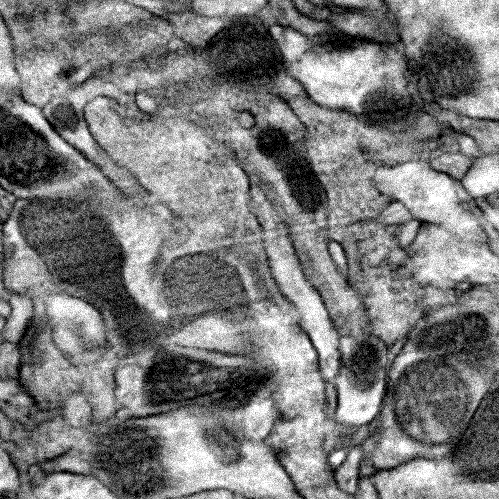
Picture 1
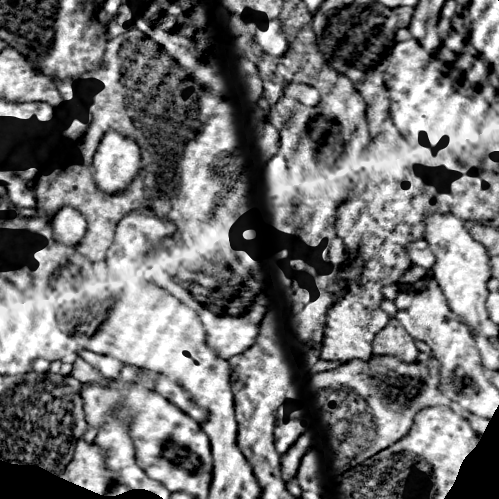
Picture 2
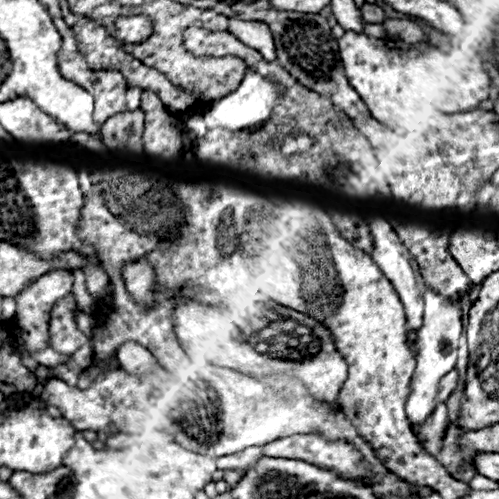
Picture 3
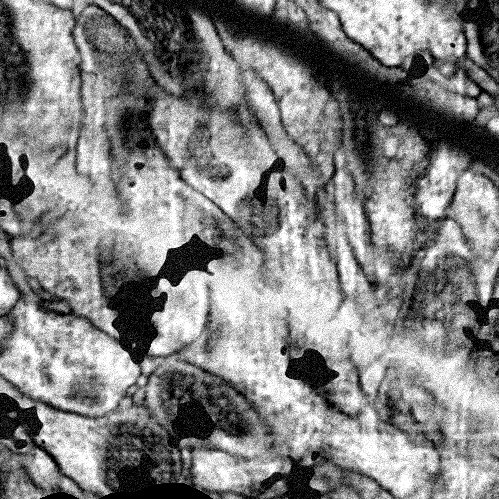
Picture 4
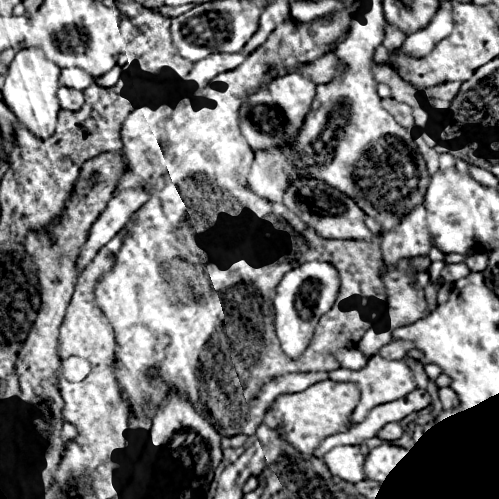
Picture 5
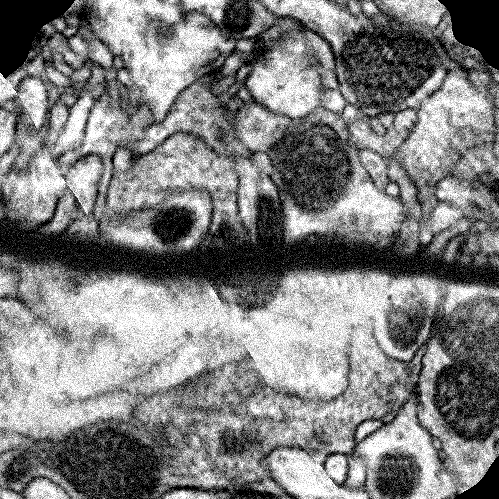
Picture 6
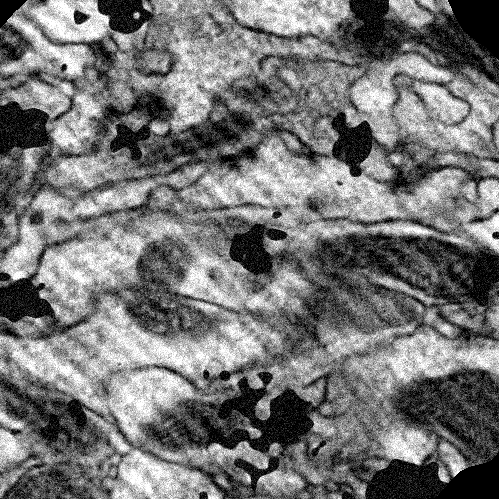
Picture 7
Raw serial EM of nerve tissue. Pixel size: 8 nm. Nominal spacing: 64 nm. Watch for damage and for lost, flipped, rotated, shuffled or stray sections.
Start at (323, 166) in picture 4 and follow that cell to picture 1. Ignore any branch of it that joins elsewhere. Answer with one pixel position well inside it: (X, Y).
(190, 171)

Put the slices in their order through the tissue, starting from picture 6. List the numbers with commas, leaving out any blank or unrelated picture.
6, 5, 1, 2, 3, 7, 4

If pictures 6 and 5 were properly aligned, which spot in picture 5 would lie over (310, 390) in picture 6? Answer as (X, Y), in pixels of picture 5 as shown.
(133, 138)

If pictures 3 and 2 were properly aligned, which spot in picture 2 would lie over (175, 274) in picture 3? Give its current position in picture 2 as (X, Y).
(151, 170)

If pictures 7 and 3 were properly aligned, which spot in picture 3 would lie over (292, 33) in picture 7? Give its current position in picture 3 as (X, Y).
(366, 103)

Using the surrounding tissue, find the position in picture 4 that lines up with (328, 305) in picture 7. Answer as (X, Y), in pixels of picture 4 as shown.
(138, 91)

